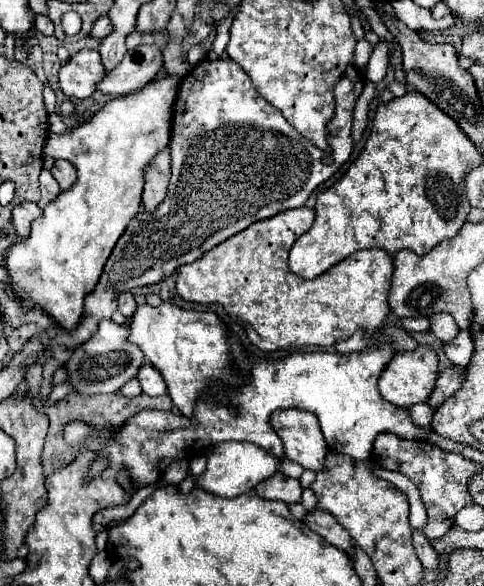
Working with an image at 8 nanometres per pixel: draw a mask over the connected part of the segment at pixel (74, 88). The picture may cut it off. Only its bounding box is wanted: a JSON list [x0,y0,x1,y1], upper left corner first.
[59,50,105,98]

